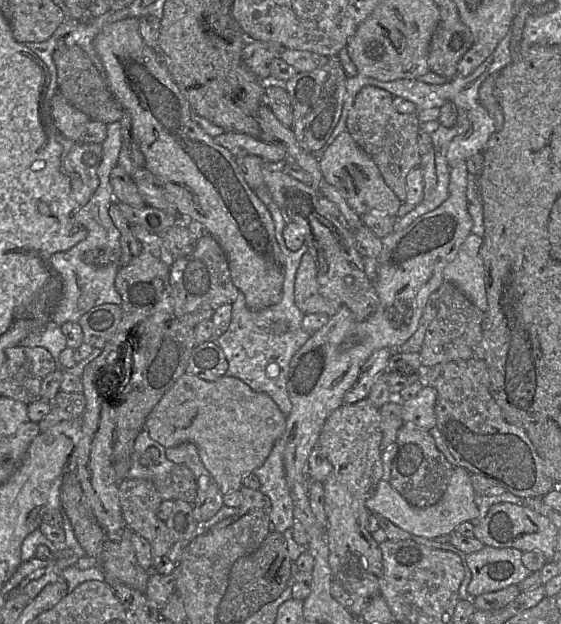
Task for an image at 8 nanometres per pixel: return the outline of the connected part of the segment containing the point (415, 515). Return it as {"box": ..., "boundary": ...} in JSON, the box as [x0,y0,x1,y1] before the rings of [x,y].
{"box":[366,466,479,539],"boundary":[[[453,466],[454,471],[442,498],[428,508],[418,508],[409,504],[389,482],[381,479],[376,493],[366,501],[370,514],[389,520],[398,528],[417,536],[434,539],[439,536],[452,534],[456,527],[463,522],[469,522],[479,516],[475,503],[476,493],[472,486],[471,474],[463,467]]]}

